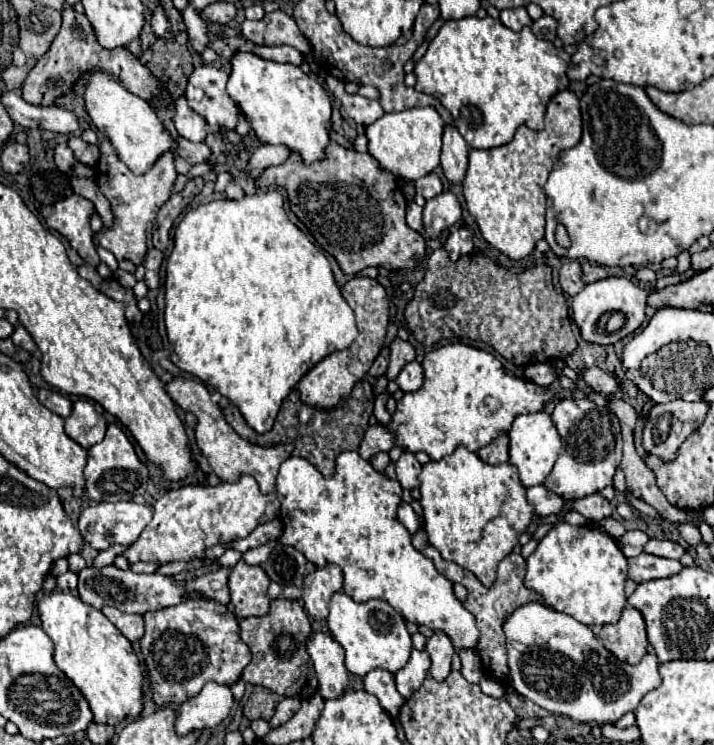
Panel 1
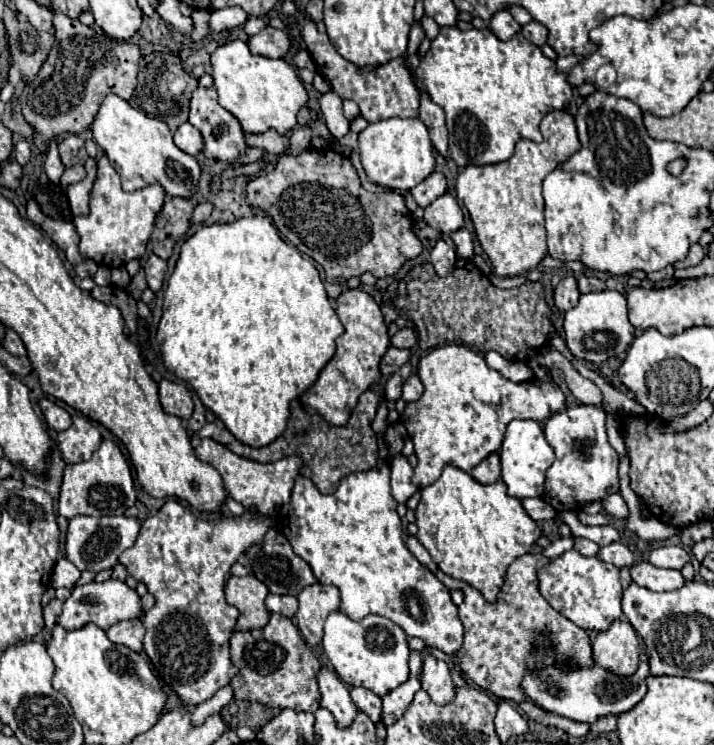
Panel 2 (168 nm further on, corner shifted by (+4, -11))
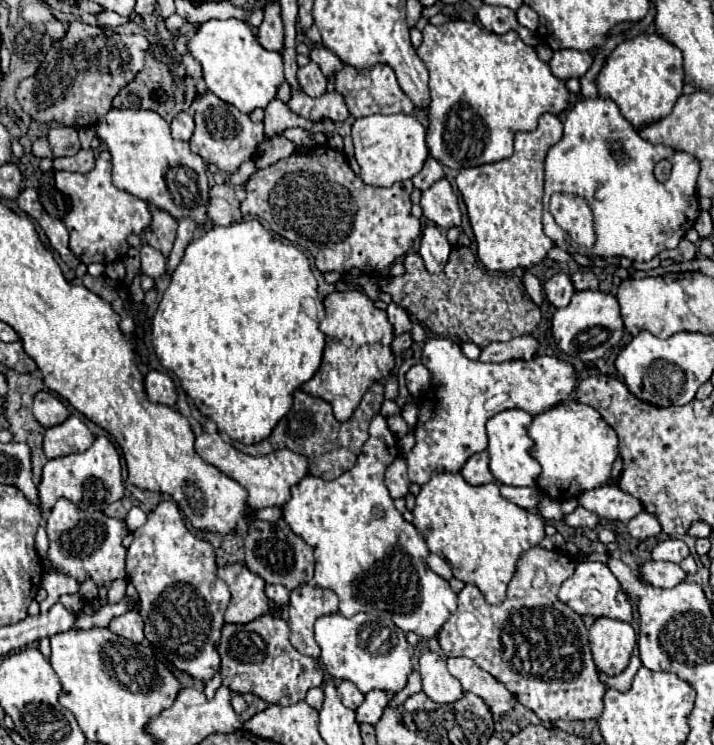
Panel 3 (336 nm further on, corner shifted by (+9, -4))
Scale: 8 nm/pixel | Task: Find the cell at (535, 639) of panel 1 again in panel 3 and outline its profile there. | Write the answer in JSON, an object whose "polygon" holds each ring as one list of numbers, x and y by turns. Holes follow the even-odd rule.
{"polygon":[[633,655,629,667,627,667,623,673,619,673,619,675,607,675,607,673,601,673,601,671,599,671,599,681,605,683,607,687,615,689,615,691,623,691,623,693,625,693,625,691,631,689,633,677,635,677,635,673,639,671,639,667,641,667,641,659,639,659,639,655]]}

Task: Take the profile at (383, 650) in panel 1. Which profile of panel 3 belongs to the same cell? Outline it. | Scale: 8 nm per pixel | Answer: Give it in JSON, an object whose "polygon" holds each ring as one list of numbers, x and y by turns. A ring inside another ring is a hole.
{"polygon":[[341,613,323,615,315,621,315,641,321,647,319,659,327,673,335,679,353,681,361,693,373,689,399,693,413,669,405,631,393,625,393,621,371,613,357,613,353,617,343,617]]}

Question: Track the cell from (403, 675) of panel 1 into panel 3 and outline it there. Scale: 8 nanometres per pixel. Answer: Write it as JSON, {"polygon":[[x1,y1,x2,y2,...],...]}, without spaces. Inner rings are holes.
{"polygon":[[371,691,365,695,365,701,361,703,361,707,355,711,357,713,357,721,359,723,369,723,369,725,375,725,381,717,383,717,383,711,385,707,389,705,389,701,393,701,393,693,387,693,387,691]]}

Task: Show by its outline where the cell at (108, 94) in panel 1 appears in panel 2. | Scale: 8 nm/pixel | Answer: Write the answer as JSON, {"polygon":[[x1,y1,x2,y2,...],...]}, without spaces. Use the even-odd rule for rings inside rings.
{"polygon":[[110,94,100,106,100,112,92,124,92,134,94,142,106,152,110,164,120,174,122,190,134,192,158,182,166,194,196,202,200,164,194,156,182,152,172,142,172,132,166,122,150,118,132,108,126,100]]}

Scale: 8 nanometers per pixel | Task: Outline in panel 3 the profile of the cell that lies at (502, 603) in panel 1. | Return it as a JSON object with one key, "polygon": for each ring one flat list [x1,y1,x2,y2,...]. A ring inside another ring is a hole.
{"polygon":[[531,547,525,553,521,553,517,561,517,571,507,587,507,599,501,605,489,605,485,603,481,591,475,585,465,585,463,591,457,595,457,615,471,615,465,619,467,623,461,627,457,625,455,613,449,617,449,621,443,625,439,633,439,645,445,651,447,657,469,657,473,659,481,669,497,677,515,697,521,705,531,709,543,723,553,723,557,719,565,721,587,721,587,719,599,719,603,713,603,695,605,685,597,679,597,667,591,657,589,641,587,641,587,629,581,621,581,615,577,615,573,609,569,609,565,603,557,599,557,591,565,579,569,579,575,571,575,561,567,557,563,551,547,551,543,547],[509,629,511,635,511,651,505,651,503,635]]}

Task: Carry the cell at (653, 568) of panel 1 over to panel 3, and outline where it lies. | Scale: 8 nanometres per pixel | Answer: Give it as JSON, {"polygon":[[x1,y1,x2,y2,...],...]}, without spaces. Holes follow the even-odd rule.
{"polygon":[[647,561,639,567,641,577,655,587,675,587,681,581,685,581,685,571,677,563,667,561]]}

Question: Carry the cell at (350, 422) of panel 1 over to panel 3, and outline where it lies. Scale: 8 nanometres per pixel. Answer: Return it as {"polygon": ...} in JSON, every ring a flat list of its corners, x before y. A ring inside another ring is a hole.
{"polygon":[[381,383,371,385,367,389,367,393,363,395,359,407,355,409,353,417,349,421,341,423,335,417,331,417,331,405,329,403,325,403,323,399,311,397,311,395,303,393,301,389,297,389,295,397,293,397,293,407,279,421,279,425,273,429,273,433,267,439,263,439,257,445,243,445,243,443,237,443,237,441,233,441,231,445,235,449,247,453,247,455,267,455,273,449,291,449,299,455,305,455,311,461,311,475,321,477,325,481,331,481,331,479,337,479,341,473,349,471,355,465,363,443,369,439,369,423,371,423,373,415,379,413,383,399,385,399,383,397,383,385]]}

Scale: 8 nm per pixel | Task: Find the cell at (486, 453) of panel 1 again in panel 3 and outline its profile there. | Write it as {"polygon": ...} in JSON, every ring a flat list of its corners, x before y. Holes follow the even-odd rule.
{"polygon":[[481,451,481,453,475,453,471,459,467,459,467,463,461,469,461,475,469,485,483,485,483,483,495,481,489,469,489,453]]}

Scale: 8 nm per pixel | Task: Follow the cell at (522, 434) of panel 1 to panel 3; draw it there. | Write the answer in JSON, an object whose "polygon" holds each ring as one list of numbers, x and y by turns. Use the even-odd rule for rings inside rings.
{"polygon":[[507,409,487,421,489,467,491,467,491,473,497,483,513,485,513,487,535,487,537,485,541,465,537,465,537,461,529,453,535,445,527,433,527,429,531,427,531,421,533,421,533,417,523,409]]}

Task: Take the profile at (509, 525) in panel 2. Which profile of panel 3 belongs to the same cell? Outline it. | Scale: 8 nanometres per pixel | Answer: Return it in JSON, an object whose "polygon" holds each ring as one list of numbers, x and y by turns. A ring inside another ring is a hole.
{"polygon":[[435,471,431,479,421,485,413,509,413,525,425,537,429,551,449,561,453,577,477,585,491,605,503,603,521,551,539,545,545,537,543,519,507,501,495,481,473,487,459,473,451,471]]}

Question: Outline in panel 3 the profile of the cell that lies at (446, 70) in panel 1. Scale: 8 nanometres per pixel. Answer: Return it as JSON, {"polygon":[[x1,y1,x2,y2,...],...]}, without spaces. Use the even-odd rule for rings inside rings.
{"polygon":[[447,21,443,25,429,23,423,29,423,43,417,49,417,55,429,69,429,153,451,169,477,167,511,157,513,135,517,131,533,131,537,129,541,113,559,115,569,105,569,89,565,87,565,81,551,75,549,65,537,57,537,51,531,45,525,45,519,39,517,31,497,35,473,21]]}

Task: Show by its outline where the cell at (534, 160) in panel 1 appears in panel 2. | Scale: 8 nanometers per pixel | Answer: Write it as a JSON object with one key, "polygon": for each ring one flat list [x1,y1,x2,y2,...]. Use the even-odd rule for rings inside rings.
{"polygon":[[550,112,544,116,540,124,544,142,536,144,530,140,520,140,516,144,516,152,510,160,500,162,500,164,490,164,490,166,466,166,462,174,456,180,456,196,464,202,464,206,470,212,470,218,474,222,476,236,484,248,484,252,490,258,490,264,494,268,494,274,498,276,518,276,524,274,532,268,536,268,542,258,548,254,546,250,546,230,544,230,544,198,542,198,542,180,558,166,562,164,568,156,578,152,580,142,576,134,576,124,574,118,568,112]]}

